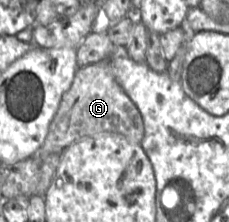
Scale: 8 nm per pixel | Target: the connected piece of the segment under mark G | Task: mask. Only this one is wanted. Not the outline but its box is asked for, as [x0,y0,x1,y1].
[32,60,145,161]

